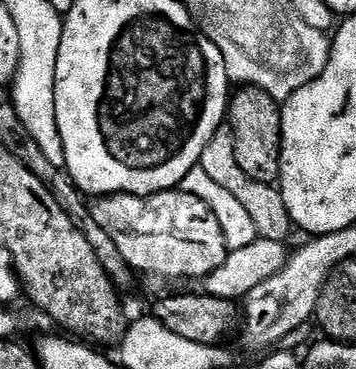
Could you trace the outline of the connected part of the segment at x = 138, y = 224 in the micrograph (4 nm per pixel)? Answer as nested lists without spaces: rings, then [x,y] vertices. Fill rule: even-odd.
[[[181,191],[154,193],[151,197],[133,197],[131,193],[115,193],[113,197],[95,200],[92,212],[96,223],[108,231],[112,243],[120,249],[120,254],[130,264],[130,268],[139,274],[151,273],[154,277],[167,277],[170,281],[194,281],[205,279],[216,267],[224,263],[228,252],[224,243],[224,235],[220,231],[220,223],[216,215],[196,195],[188,195]]]

